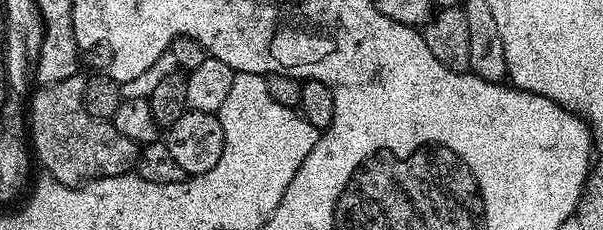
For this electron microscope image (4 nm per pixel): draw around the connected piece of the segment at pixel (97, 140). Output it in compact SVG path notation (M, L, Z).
M77 74L62 82L37 87L30 100L30 144L35 159L53 180L79 186L89 180L131 173L141 145L122 134L111 122L94 118L84 108L85 77Z

